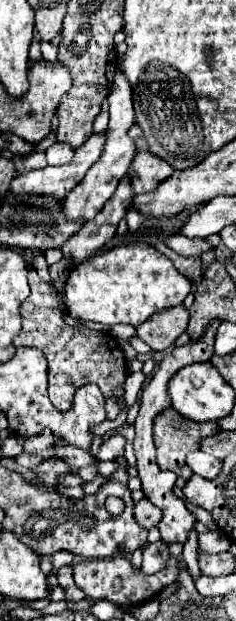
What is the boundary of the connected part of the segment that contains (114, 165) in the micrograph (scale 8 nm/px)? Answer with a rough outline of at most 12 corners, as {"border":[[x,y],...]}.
{"border":[[120,72],[108,94],[108,138],[98,162],[62,202],[66,220],[92,220],[136,152],[132,86]]}

